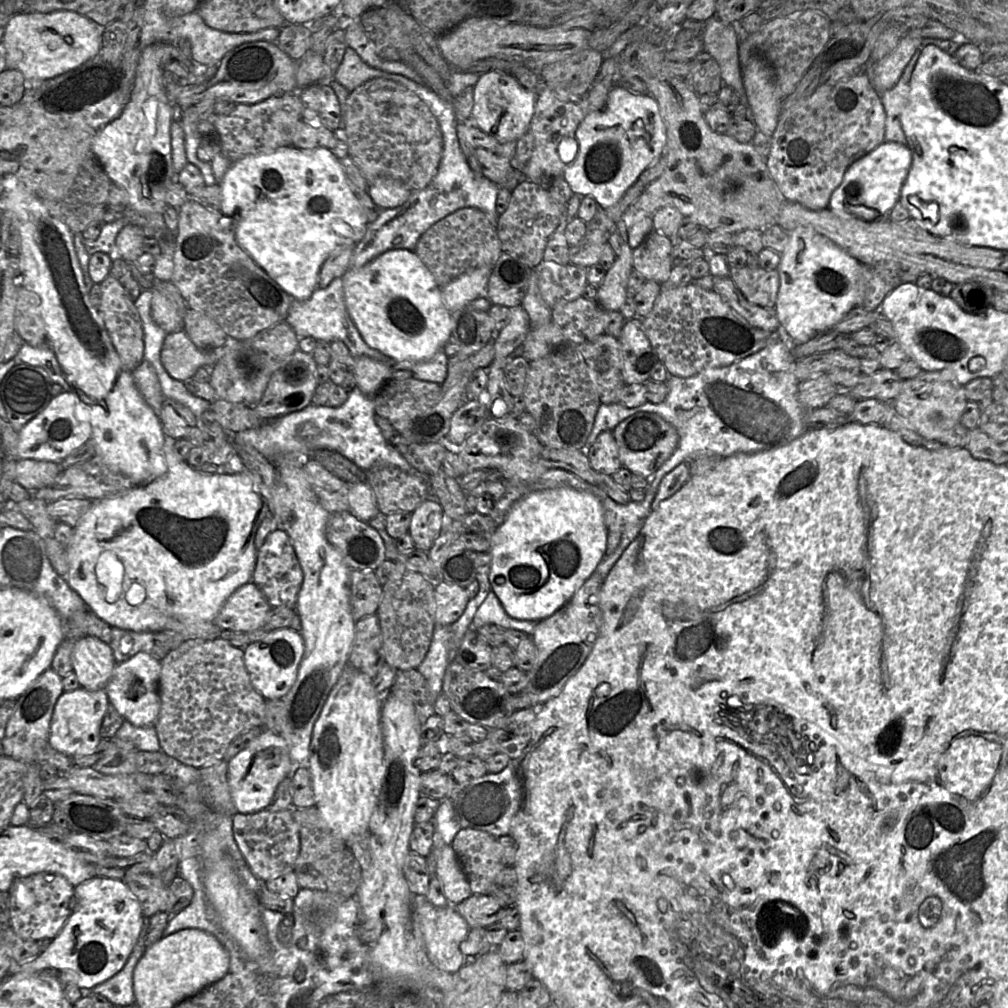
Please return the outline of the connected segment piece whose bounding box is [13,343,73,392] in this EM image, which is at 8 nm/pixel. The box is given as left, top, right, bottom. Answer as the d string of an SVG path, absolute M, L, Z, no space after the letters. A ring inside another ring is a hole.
M23 343L13 358L17 364L27 364L43 369L48 375L51 384L59 385L63 392L73 391L66 382L63 372L53 352L47 347L33 347Z

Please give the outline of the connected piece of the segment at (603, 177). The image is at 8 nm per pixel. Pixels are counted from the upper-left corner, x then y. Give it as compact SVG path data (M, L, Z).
M615 85L608 92L604 107L589 113L579 124L575 139L578 143L577 156L564 171L563 178L573 193L591 196L601 208L608 209L622 198L646 169L663 156L667 143L667 129L653 96L636 94L621 85Z

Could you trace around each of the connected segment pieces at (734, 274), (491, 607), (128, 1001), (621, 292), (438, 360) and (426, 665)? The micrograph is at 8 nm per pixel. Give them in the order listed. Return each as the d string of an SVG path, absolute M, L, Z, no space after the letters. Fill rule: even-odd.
M729 266L729 276L750 303L775 308L780 286L778 269Z
M491 590L478 608L470 629L478 630L486 624L495 624L503 629L515 629L532 637L536 624L527 620L517 620L510 617L505 611L499 598Z
M145 917L138 940L123 968L110 979L92 989L83 989L84 993L92 992L101 994L115 1006L129 1006L135 1004L133 972L137 962L146 950L145 940L148 928L149 917Z
M623 243L621 254L597 289L596 300L606 311L619 311L626 301L628 278L633 269L632 254L633 249Z
M439 350L431 359L424 362L397 362L391 357L388 360L392 363L391 370L411 371L412 378L420 381L441 384L447 376L447 359L443 350Z
M435 626L428 652L416 668L426 679L428 696L425 703L416 706L416 713L422 725L433 714L437 697L442 693L443 677L447 666L454 659L457 648L453 649L450 626Z

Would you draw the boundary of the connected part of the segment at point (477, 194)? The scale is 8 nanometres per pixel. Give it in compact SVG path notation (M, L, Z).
M391 73L390 79L402 84L403 86L416 93L416 95L418 95L429 106L429 108L437 118L442 131L444 142L442 158L436 175L426 188L419 189L418 191L411 191L409 198L401 206L382 209L378 218L368 225L364 237L354 246L353 253L349 261L349 269L361 268L380 254L391 249L414 250L420 236L427 229L429 229L433 224L443 219L447 215L461 208L472 207L479 209L487 215L492 223L496 224L497 228L497 219L499 215L496 213L496 199L498 191L501 187L484 177L482 171L481 173L476 173L470 167L466 155L464 154L459 144L457 136L457 119L453 110L452 103L448 103L446 100L442 99L429 87L418 84L403 75Z

